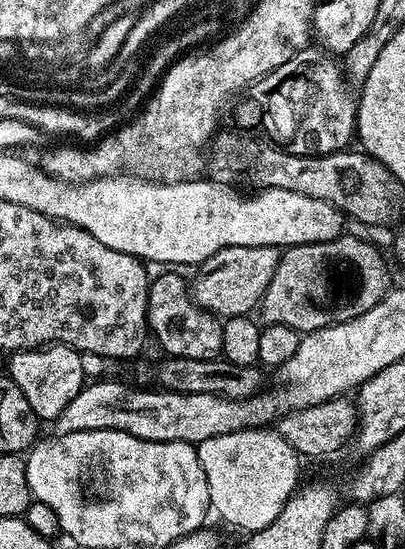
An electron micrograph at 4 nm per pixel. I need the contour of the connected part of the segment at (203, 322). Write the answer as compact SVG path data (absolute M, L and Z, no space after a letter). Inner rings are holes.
M168 272L172 274L160 274L148 283L148 329L151 337L156 338L158 345L164 349L165 355L186 360L206 360L207 358L219 358L222 354L222 328L223 321L217 315L198 306L192 298L189 279L183 278L183 273Z

